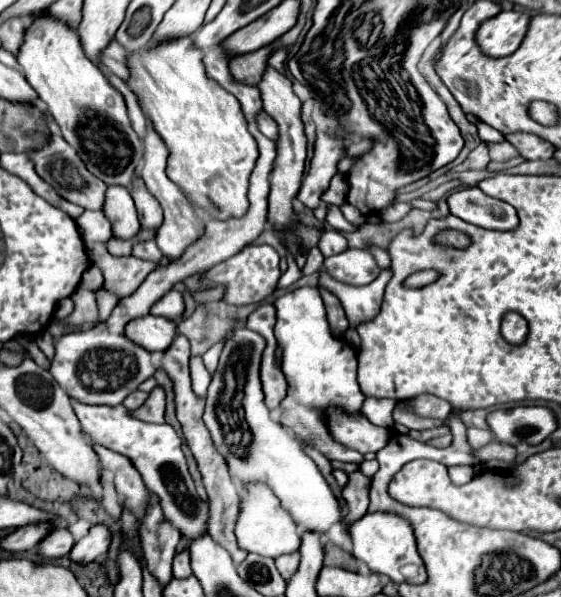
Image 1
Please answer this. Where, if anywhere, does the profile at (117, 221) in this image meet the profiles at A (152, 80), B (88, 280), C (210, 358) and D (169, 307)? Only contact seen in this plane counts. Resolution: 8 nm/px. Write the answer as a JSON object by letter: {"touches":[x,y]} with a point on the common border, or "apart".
{"A":"apart","B":"apart","C":"apart","D":"apart"}

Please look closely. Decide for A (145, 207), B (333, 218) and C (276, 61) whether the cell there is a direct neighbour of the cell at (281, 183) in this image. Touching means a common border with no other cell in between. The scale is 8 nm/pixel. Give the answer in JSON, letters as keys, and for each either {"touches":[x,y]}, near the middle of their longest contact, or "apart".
{"A":"apart","B":"apart","C":{"touches":[276,70]}}

